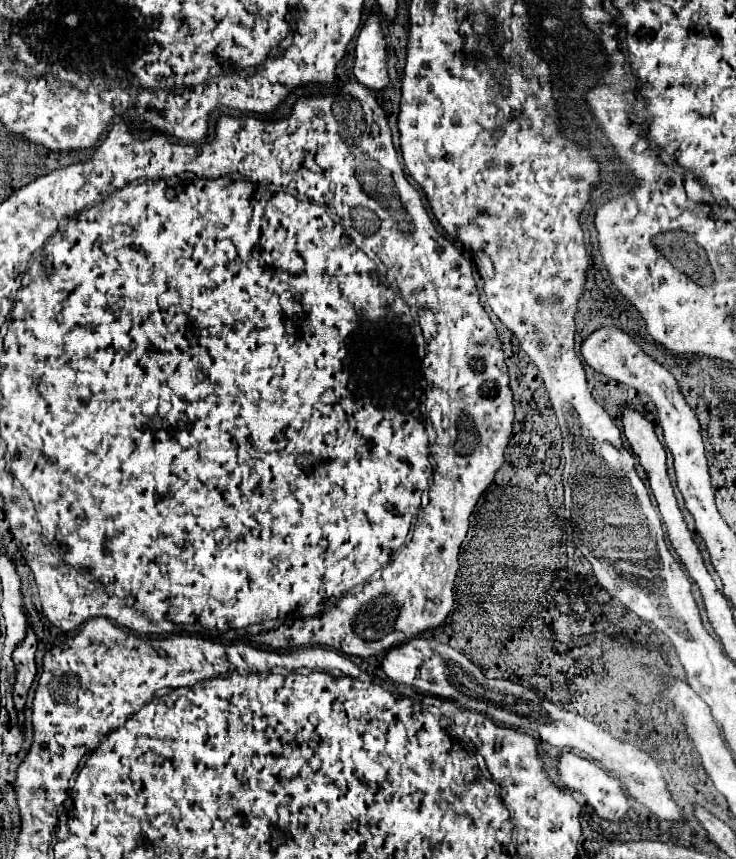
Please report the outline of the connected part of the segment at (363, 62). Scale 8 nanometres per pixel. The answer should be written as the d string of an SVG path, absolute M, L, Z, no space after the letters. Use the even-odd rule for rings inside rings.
M376 15L368 17L368 21L358 33L354 75L370 91L382 91L390 85L386 65L386 43L380 31L380 19Z

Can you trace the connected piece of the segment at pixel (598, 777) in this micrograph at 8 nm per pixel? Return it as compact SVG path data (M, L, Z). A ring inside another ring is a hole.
M560 753L558 755L558 777L560 781L582 793L588 801L590 807L594 807L594 811L602 817L602 819L610 819L610 821L616 821L620 817L626 815L626 811L630 809L628 801L626 801L626 793L622 791L622 785L616 777L612 777L610 773L606 773L598 763L590 761L590 759L584 759L584 757L578 757L574 753Z

